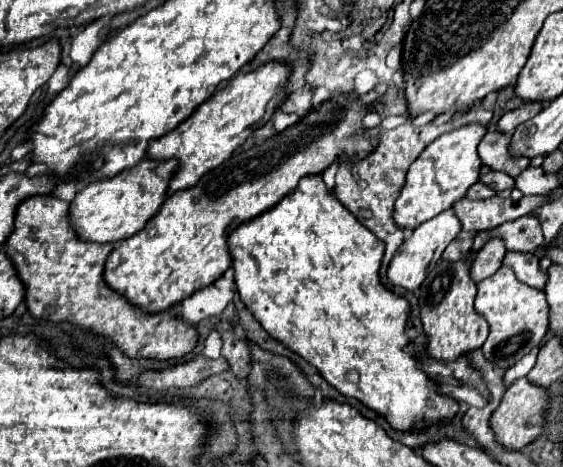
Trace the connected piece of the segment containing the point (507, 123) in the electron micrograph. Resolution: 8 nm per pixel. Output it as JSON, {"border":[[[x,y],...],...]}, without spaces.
{"border":[[[527,102],[525,106],[515,108],[515,110],[507,112],[507,114],[503,114],[501,120],[497,122],[497,132],[511,136],[511,132],[513,132],[521,122],[525,122],[525,120],[533,118],[535,114],[539,114],[541,108],[543,108],[543,106],[541,106],[539,102]]]}

